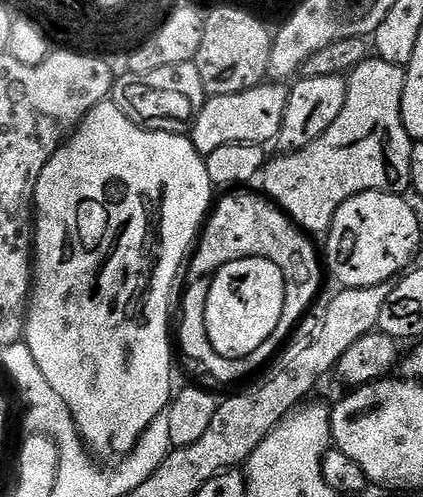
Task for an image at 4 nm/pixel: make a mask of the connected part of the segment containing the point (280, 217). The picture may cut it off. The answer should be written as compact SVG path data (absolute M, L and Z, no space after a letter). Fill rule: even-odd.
M229 195L214 206L212 213L208 216L204 227L198 240L196 242L194 251L189 259L187 275L189 281L199 281L212 276L218 270L222 269L227 263L234 262L235 259L243 258L263 258L268 262L279 267L279 271L283 274L284 281L284 305L283 313L297 313L297 316L303 319L308 314L308 308L316 302L318 292L321 287L323 274L323 267L317 252L316 246L309 238L305 245L301 245L301 241L307 238L307 235L298 229L293 221L280 209L278 209L271 201L264 196L258 195Z

